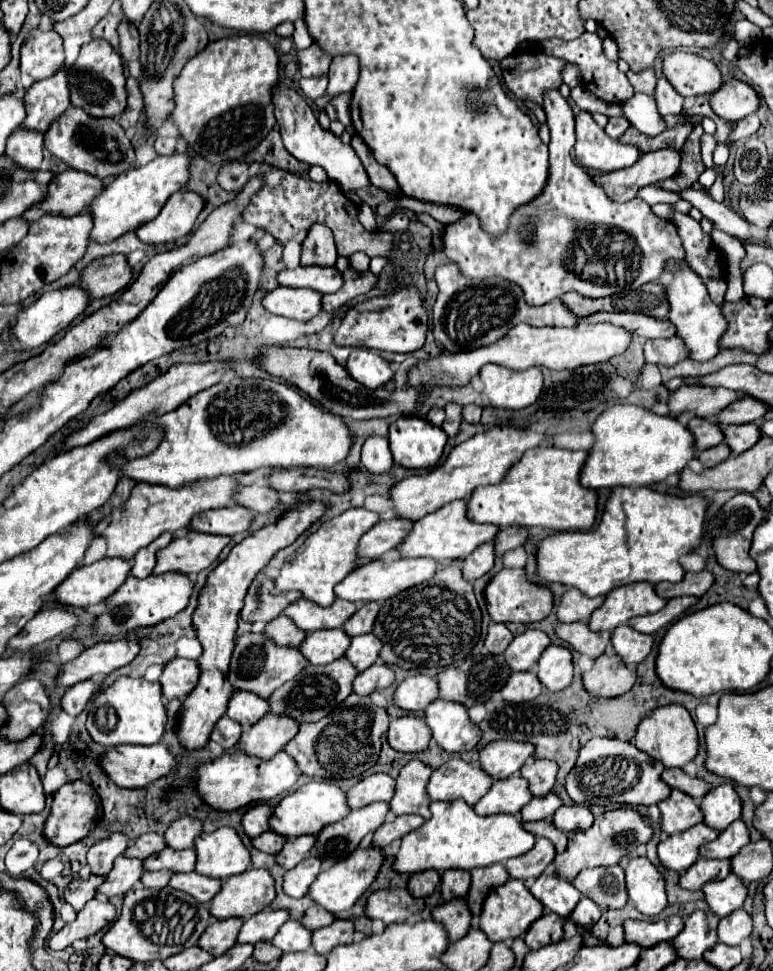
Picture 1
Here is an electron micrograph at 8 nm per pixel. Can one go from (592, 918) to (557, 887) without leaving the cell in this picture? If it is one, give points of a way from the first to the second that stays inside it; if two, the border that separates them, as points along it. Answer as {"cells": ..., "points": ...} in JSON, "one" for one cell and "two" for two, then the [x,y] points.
{"cells":"two","points":[[570,917],[570,914],[572,914],[572,910],[576,909],[576,904],[578,904],[580,898],[583,895]]}

